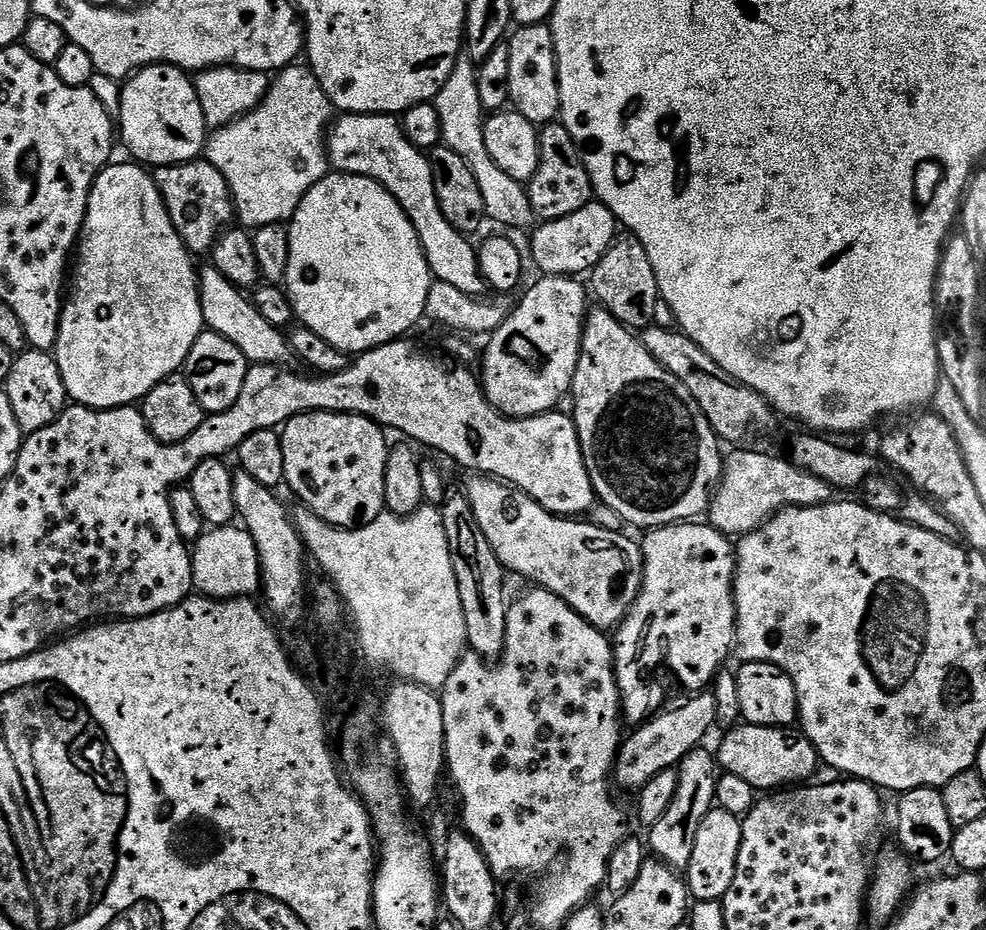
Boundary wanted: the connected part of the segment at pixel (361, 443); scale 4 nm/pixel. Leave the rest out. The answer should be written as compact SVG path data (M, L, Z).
M307 412L301 416L296 416L287 424L283 425L280 432L282 442L282 458L284 459L284 484L294 495L297 496L299 503L305 508L309 508L318 518L322 518L333 528L361 528L364 524L374 522L385 512L384 491L386 490L386 458L390 451L390 444L384 441L386 436L385 429L375 424L373 420L368 420L365 416L350 416L346 412Z

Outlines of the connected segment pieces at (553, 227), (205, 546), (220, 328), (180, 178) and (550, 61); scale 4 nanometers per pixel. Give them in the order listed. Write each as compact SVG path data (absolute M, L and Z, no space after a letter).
M593 202L582 206L582 210L578 210L574 214L570 214L566 218L558 218L557 220L543 221L531 233L532 236L532 256L530 252L530 260L537 264L539 270L545 276L570 276L580 278L591 273L592 267L602 258L602 254L606 254L606 250L610 250L610 246L618 238L618 221L616 215L610 211L605 204Z
M213 527L195 541L191 554L192 586L199 595L209 596L211 600L239 600L255 597L261 591L260 559L247 528Z
M211 266L201 267L198 272L198 283L200 285L200 305L207 331L216 332L222 338L234 342L234 346L238 346L238 350L242 350L249 365L279 364L288 366L293 363L292 347L288 344L287 335L281 329L275 328L270 322L266 322L266 318L262 318L262 314L253 306L251 299L241 289L231 284L218 269Z
M201 158L188 164L157 167L154 179L174 222L174 230L178 230L189 252L211 253L217 240L233 227L236 220L236 203L232 201L232 191L226 178L222 178L220 171L207 159Z
M547 23L525 24L517 27L511 33L507 45L510 50L508 98L511 107L521 112L531 124L543 126L553 123L560 114L560 79L551 27Z

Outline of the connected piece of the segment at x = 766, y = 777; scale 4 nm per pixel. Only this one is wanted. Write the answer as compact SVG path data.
M739 723L735 728L729 728L723 733L724 741L720 744L718 751L718 764L727 775L737 776L750 782L750 786L757 790L784 790L789 786L800 786L811 781L815 777L818 767L818 757L814 746L802 734L788 736L783 728L763 728L753 724Z

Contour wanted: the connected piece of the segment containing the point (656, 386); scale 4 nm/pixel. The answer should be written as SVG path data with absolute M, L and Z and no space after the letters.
M593 307L589 311L588 319L584 322L584 337L576 373L572 379L571 394L574 398L574 410L571 412L571 417L576 422L578 438L582 446L582 458L586 462L586 470L590 474L592 488L596 491L599 503L603 507L617 512L624 519L625 525L637 524L638 527L644 528L643 530L665 528L667 524L696 522L707 513L708 509L712 507L712 498L716 494L716 489L720 486L720 477L724 475L725 457L722 452L720 456L721 441L710 426L706 414L702 414L698 402L694 402L690 390L686 390L686 386L682 386L682 382L678 382L678 378L674 378L674 374L667 372L648 353L643 339L638 338L633 329L623 328L605 308Z

